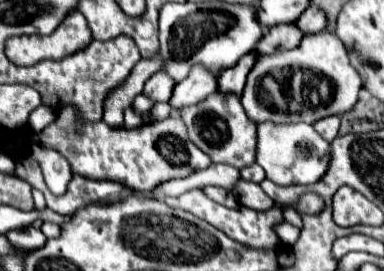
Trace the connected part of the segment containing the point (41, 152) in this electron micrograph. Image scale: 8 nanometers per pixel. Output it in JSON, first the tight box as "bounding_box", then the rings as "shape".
{"bounding_box":[28,145,72,195],"shape":[[[30,145],[28,155],[40,163],[46,187],[52,191],[52,195],[66,193],[68,183],[72,179],[72,171],[70,171],[70,165],[66,163],[66,159],[60,153],[52,151],[52,149],[44,149],[40,145]]]}

